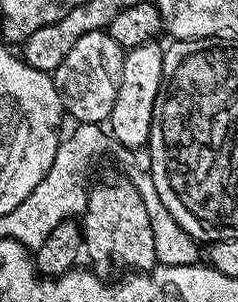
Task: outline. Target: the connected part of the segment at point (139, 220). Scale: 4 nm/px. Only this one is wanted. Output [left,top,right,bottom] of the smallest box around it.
[82,176,157,276]

